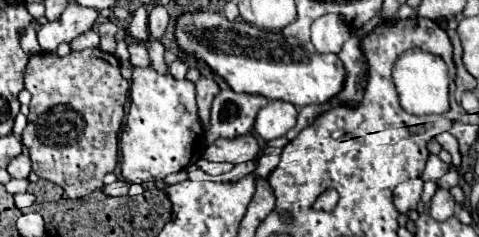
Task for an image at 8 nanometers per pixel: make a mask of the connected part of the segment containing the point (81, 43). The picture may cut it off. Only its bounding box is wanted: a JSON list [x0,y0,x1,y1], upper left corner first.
[70,30,100,50]

